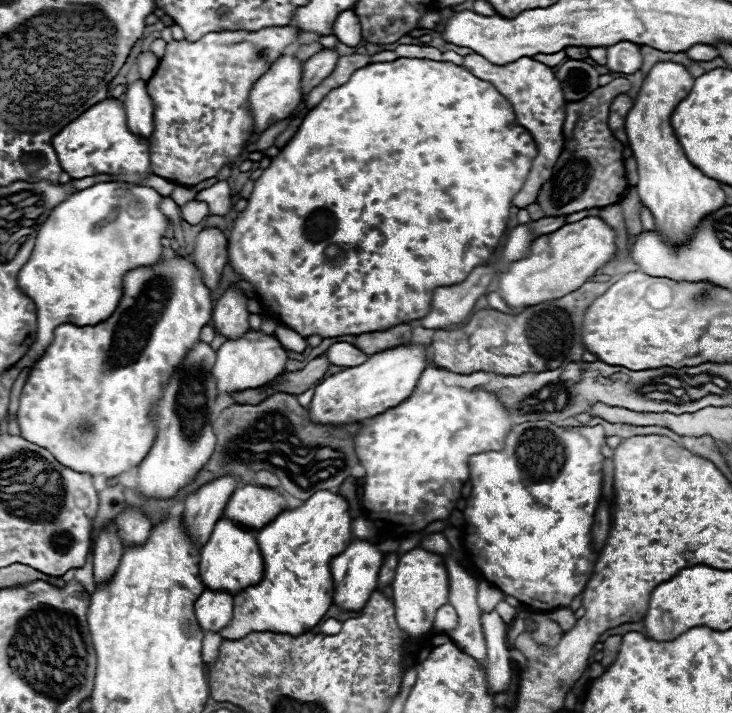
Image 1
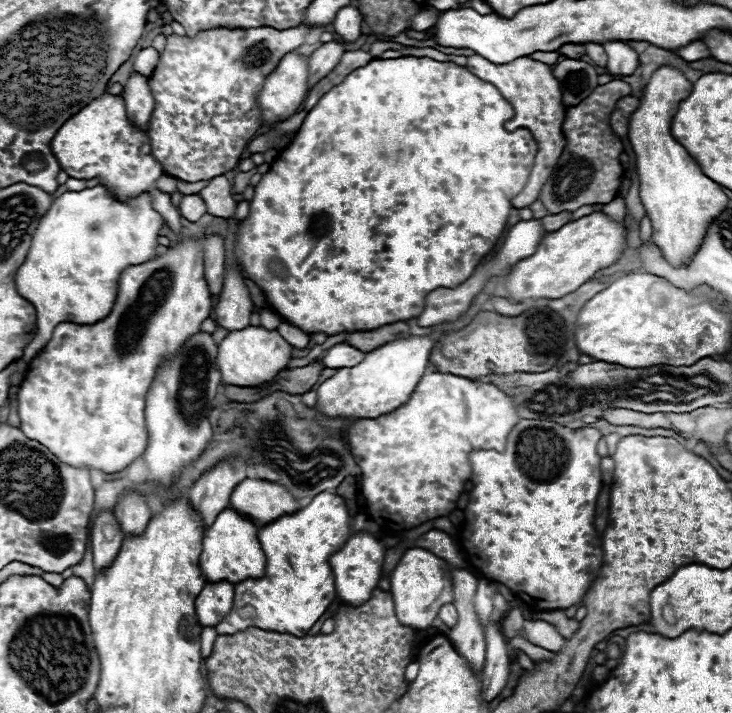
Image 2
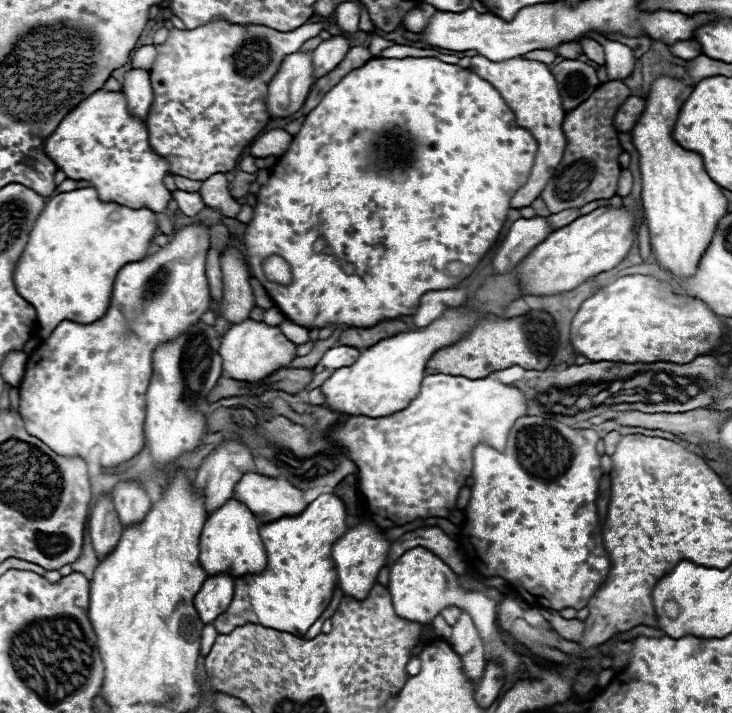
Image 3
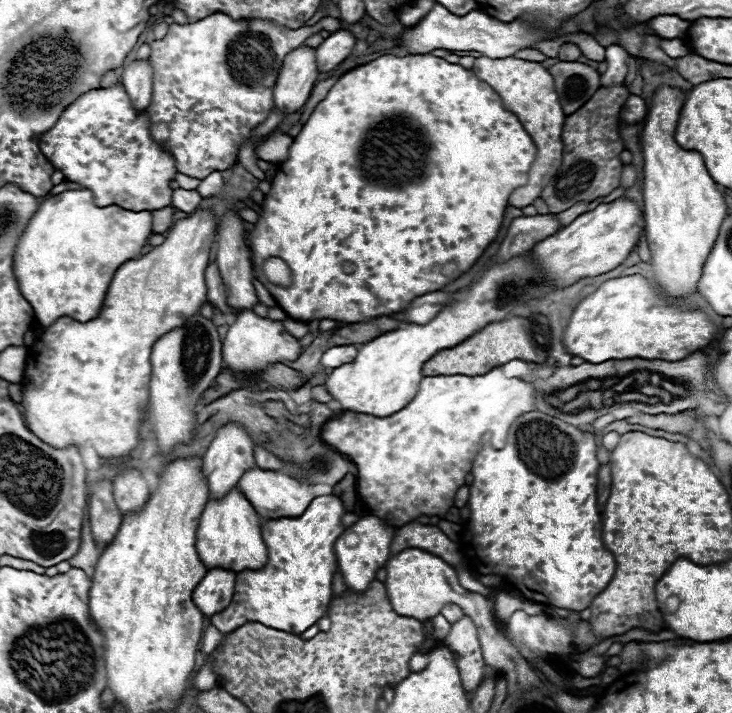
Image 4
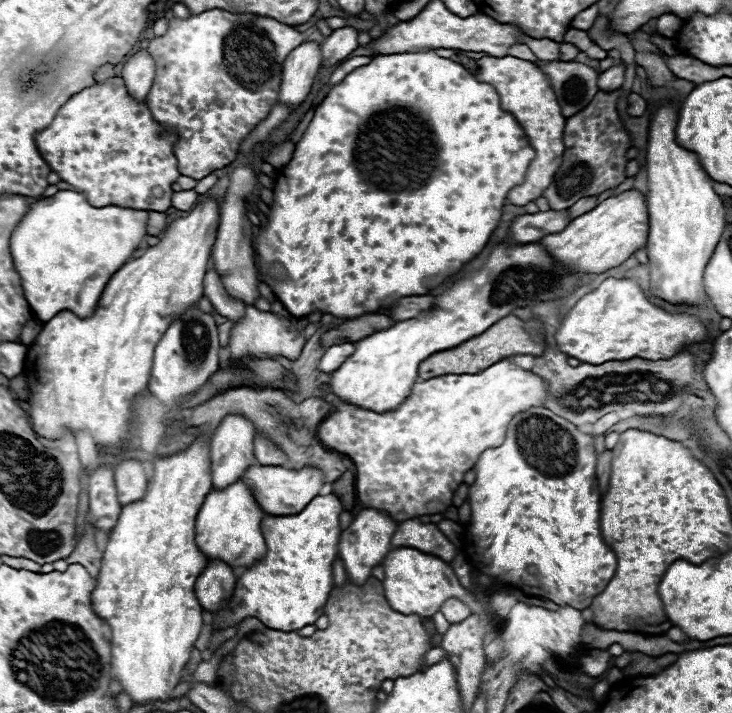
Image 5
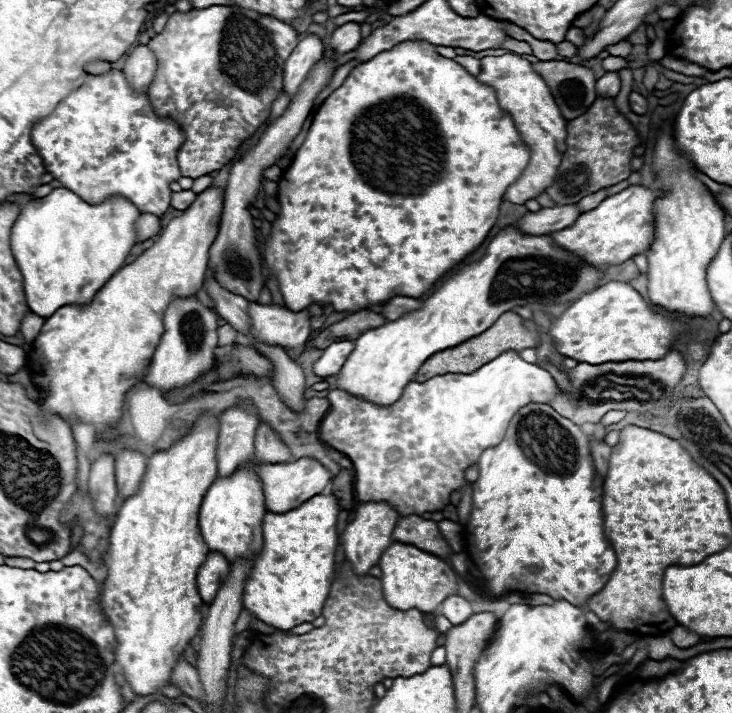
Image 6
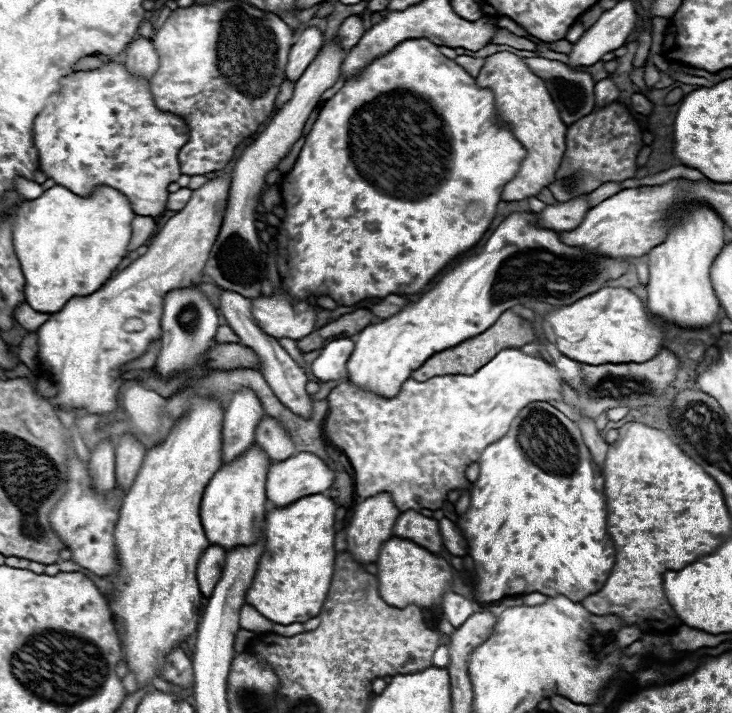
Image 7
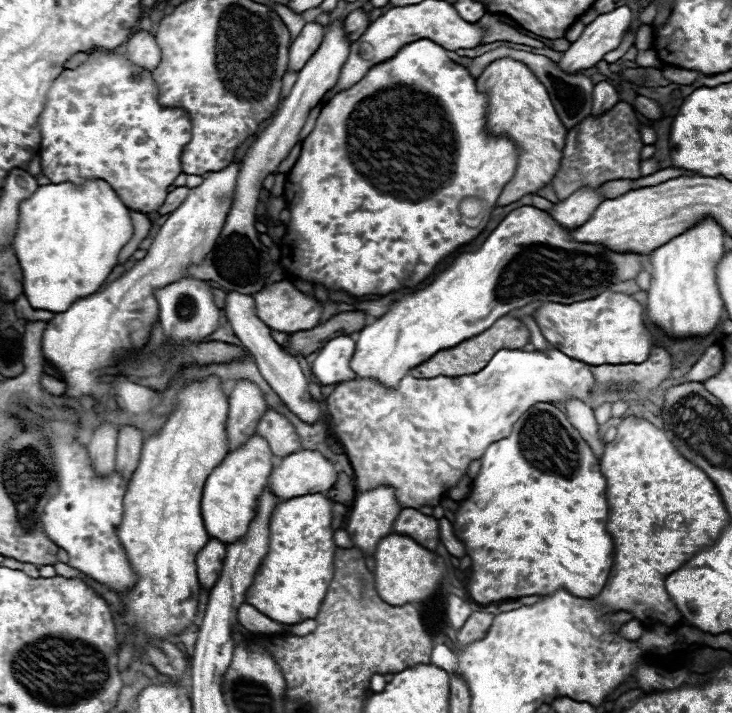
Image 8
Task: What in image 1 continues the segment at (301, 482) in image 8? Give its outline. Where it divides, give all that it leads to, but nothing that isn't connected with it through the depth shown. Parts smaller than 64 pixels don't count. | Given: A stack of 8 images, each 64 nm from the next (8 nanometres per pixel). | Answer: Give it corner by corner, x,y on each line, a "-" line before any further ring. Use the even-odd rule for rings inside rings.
244,484
234,490
222,516
236,520
236,524
244,524
244,528
260,530
286,508
286,500
278,494
278,490

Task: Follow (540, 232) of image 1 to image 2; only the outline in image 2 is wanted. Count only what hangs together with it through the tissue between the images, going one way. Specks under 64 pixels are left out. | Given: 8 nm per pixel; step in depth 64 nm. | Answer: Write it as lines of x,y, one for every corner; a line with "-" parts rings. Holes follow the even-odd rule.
560,212
560,214
548,214
542,218
542,224
544,224
544,230
546,232
554,232
556,228
562,228
564,224
570,222
570,212

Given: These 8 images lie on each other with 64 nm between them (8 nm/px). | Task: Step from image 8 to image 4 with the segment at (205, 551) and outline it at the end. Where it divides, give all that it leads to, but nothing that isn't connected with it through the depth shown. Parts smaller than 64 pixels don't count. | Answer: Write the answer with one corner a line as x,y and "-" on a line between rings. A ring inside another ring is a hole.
212,568
206,572
202,582
194,590
194,604
206,618
212,618
216,612
222,612
234,594
236,574
222,568

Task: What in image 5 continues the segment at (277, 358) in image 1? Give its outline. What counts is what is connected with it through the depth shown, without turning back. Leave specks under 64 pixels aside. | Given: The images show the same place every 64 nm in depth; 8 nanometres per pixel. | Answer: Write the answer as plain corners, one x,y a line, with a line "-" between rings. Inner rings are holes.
246,306
244,318
240,318
230,330
228,352
230,352
230,360
234,360
234,362
240,362
248,356
256,356
260,360
264,360
264,356
268,356
272,360
278,356
284,356
288,360
296,360
300,356
304,344
306,344
304,334
296,332
288,318
276,316
272,312
260,312
254,306

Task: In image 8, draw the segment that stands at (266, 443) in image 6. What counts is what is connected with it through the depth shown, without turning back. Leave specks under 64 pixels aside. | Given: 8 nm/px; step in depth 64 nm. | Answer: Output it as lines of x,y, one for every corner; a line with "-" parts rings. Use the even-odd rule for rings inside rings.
274,410
264,412
264,416
258,422
256,432
258,436
262,436
268,442
274,456
284,458
300,450
300,440
294,432
294,426
282,414

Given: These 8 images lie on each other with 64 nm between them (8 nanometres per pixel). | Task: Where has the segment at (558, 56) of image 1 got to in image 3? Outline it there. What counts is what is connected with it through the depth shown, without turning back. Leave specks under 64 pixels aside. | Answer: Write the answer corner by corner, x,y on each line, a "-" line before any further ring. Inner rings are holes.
532,50
532,52
528,52
524,58
528,58
528,60
540,60
540,62
544,62
544,64
552,64
554,60
556,60
556,52
552,52
552,50

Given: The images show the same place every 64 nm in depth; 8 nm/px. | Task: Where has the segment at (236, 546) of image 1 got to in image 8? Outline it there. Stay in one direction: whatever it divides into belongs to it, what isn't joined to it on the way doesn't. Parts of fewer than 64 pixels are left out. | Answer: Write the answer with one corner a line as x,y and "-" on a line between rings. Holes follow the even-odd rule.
256,434
238,450
230,452
220,462
220,466
212,470
202,494
202,520
208,536
216,536
216,540
232,544
232,540
240,540
240,536
248,534
248,528
258,512
260,492
264,492
270,472
272,472
272,452
266,440
262,440

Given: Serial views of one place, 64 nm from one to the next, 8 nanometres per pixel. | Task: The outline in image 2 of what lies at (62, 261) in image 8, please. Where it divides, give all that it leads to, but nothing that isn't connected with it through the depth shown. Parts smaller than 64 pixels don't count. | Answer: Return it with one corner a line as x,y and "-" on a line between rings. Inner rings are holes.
104,186
86,188
80,192
64,192
54,200
50,210
40,218
40,224
34,232
32,246
24,264
16,272
16,290
26,300
32,300
38,318
38,332
34,340
24,348
24,362
32,360
52,338
52,330
60,322
74,324
96,324
112,312
116,302
116,284
120,282
120,272
128,264
144,264
144,260
156,258
158,236
164,226
164,218
152,208
152,196
148,192
120,202

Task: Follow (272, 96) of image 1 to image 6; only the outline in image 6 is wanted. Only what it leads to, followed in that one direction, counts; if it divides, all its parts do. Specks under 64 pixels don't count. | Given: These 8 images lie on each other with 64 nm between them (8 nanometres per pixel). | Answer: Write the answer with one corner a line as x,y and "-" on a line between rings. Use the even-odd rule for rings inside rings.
306,36
292,50
288,60
284,62
284,92
292,98
300,92
300,84
308,78
308,72
316,66
316,62
324,56
324,44
316,36

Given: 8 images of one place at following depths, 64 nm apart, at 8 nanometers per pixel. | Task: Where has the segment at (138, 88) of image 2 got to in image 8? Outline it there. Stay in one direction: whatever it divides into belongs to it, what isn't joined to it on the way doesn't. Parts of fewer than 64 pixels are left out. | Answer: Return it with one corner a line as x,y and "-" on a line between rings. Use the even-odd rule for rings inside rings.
144,30
130,34
126,42
126,56
132,64
140,64
140,68
148,68
152,72
160,64
160,48
156,38

